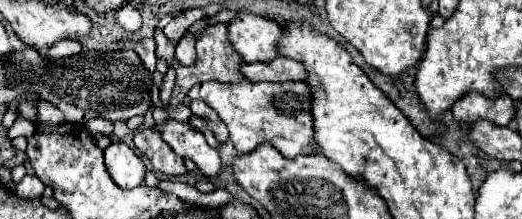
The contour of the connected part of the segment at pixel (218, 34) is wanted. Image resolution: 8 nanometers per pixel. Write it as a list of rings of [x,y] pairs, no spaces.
[[[215,23],[209,25],[205,31],[201,31],[195,37],[195,49],[197,49],[197,61],[191,67],[185,65],[175,65],[175,73],[177,73],[177,81],[173,87],[173,95],[171,95],[171,107],[177,107],[183,101],[183,95],[187,95],[187,91],[195,85],[195,83],[203,83],[203,81],[221,81],[221,83],[237,83],[243,81],[243,75],[239,75],[239,67],[243,63],[243,57],[231,47],[231,41],[227,39],[227,31],[229,25],[227,23]]]

